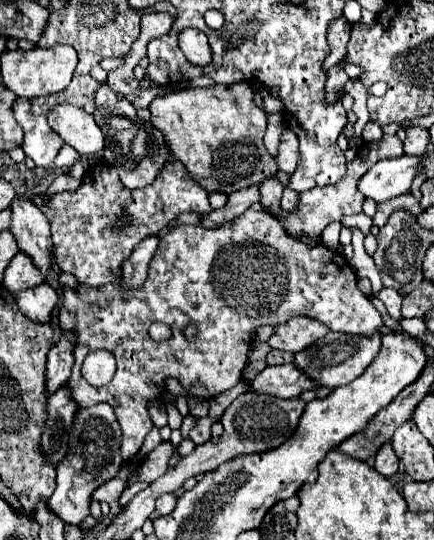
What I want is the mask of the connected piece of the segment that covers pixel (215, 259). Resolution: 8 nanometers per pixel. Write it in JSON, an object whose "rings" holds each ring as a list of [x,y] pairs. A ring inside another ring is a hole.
{"rings":[[[247,209],[243,215],[239,215],[235,221],[231,221],[231,225],[223,225],[223,227],[219,227],[219,229],[203,229],[201,225],[179,225],[179,227],[175,227],[173,231],[169,231],[165,237],[161,237],[159,247],[157,247],[157,251],[155,251],[155,255],[153,255],[153,259],[151,259],[151,263],[149,263],[149,277],[147,277],[147,281],[145,281],[145,285],[143,285],[141,291],[121,291],[117,283],[109,283],[109,285],[97,287],[97,289],[79,285],[77,291],[63,287],[63,307],[61,307],[61,311],[59,311],[59,325],[61,325],[61,329],[73,329],[73,331],[77,331],[75,365],[73,365],[73,373],[71,373],[71,379],[69,379],[69,387],[71,387],[71,393],[73,393],[75,401],[79,403],[79,407],[97,405],[97,403],[109,403],[109,405],[115,409],[115,415],[117,415],[117,419],[119,419],[119,423],[121,423],[121,429],[123,429],[121,455],[123,455],[123,459],[127,461],[127,459],[131,459],[131,457],[137,455],[139,447],[143,445],[145,435],[147,435],[147,433],[151,431],[151,427],[153,427],[153,423],[151,423],[151,419],[149,419],[149,413],[147,413],[147,403],[149,403],[149,399],[155,399],[155,397],[161,395],[161,391],[165,391],[165,379],[167,379],[167,377],[175,377],[179,383],[187,383],[187,391],[189,391],[189,394],[193,397],[199,399],[213,399],[213,397],[217,397],[219,393],[223,393],[223,391],[235,387],[235,385],[243,379],[241,373],[243,373],[243,367],[245,367],[245,363],[247,363],[247,353],[249,353],[249,345],[251,345],[251,341],[249,341],[249,339],[251,339],[251,333],[253,333],[257,327],[261,327],[261,325],[273,325],[273,327],[277,327],[277,325],[289,321],[289,319],[295,317],[295,315],[313,317],[313,319],[325,323],[331,331],[341,331],[341,333],[349,333],[349,335],[361,335],[361,337],[381,335],[379,327],[385,325],[385,323],[383,323],[383,315],[381,315],[381,313],[375,309],[375,305],[357,289],[357,275],[355,275],[355,271],[351,269],[351,265],[347,263],[347,259],[345,259],[343,255],[339,255],[337,251],[327,249],[325,245],[305,245],[305,243],[301,243],[301,241],[295,241],[293,237],[289,237],[289,235],[285,233],[281,221],[279,221],[275,215],[271,215],[271,213],[263,211],[263,209],[259,209],[259,211]],[[153,321],[163,321],[163,323],[167,323],[167,325],[171,327],[171,331],[173,331],[173,337],[171,337],[169,341],[165,341],[165,343],[153,341],[153,339],[149,337],[149,325],[151,325]],[[187,323],[197,323],[197,329],[199,329],[197,335],[195,335],[195,339],[191,339],[191,341],[183,335],[183,327],[185,327]],[[97,349],[107,349],[107,351],[111,351],[111,353],[115,355],[115,359],[117,359],[117,373],[115,373],[113,381],[111,381],[109,385],[105,385],[105,387],[93,387],[93,385],[89,385],[89,383],[83,379],[83,375],[81,375],[83,359],[85,359],[91,351],[97,351]]]}

